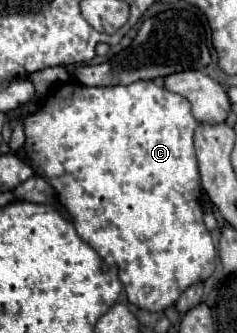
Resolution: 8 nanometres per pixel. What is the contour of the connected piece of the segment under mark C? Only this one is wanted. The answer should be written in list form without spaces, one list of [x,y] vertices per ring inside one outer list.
[[[135,81],[131,85],[111,85],[111,87],[87,87],[81,83],[59,83],[47,95],[43,107],[23,119],[23,129],[27,135],[27,141],[23,147],[27,151],[29,167],[33,167],[35,175],[43,177],[55,189],[61,205],[69,211],[73,219],[77,235],[101,255],[103,265],[119,269],[119,279],[125,287],[127,299],[139,309],[165,311],[177,301],[177,297],[187,287],[205,281],[215,271],[215,245],[213,245],[211,233],[207,231],[203,223],[203,209],[197,207],[197,203],[193,203],[193,199],[197,199],[197,187],[201,185],[199,171],[197,171],[197,159],[195,159],[195,147],[193,147],[193,133],[197,127],[199,127],[199,121],[191,115],[189,101],[177,93],[157,87],[153,81]]]

